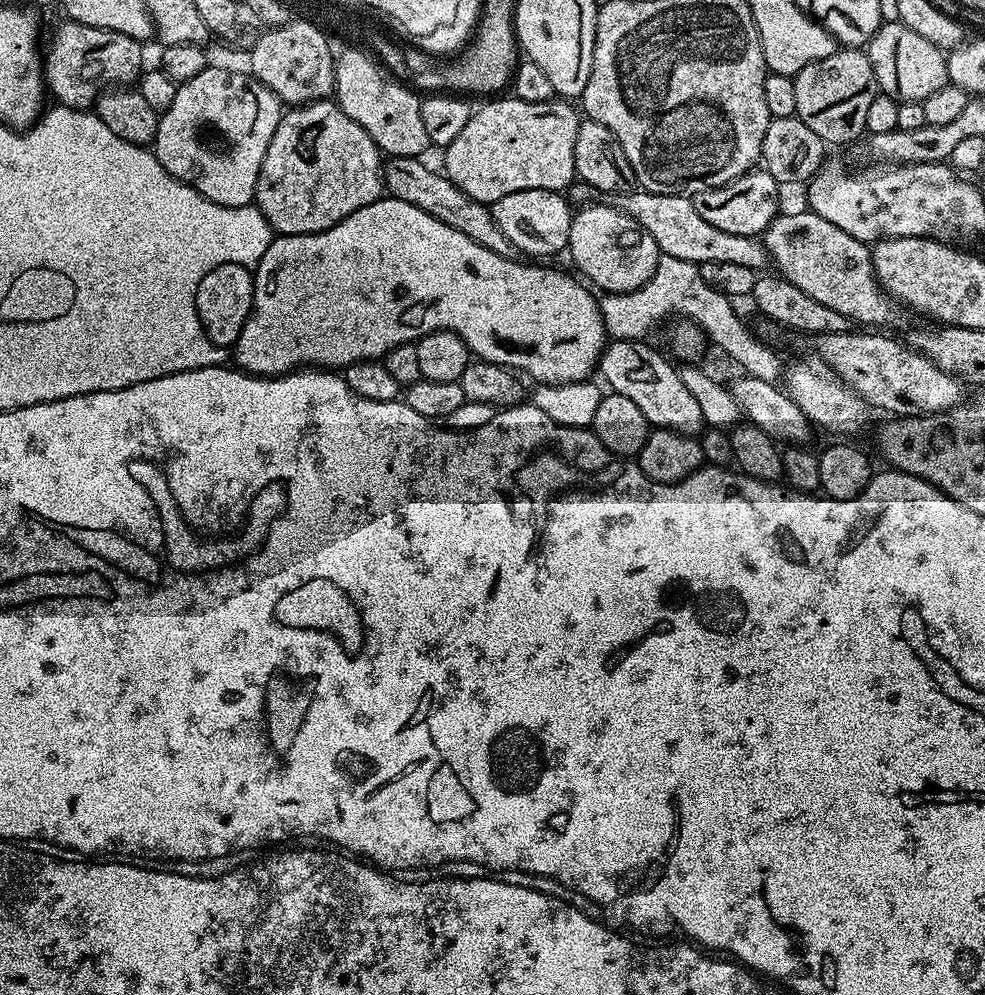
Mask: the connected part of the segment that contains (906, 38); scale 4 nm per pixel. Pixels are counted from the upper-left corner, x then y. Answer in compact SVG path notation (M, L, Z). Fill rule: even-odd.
M899 22L891 23L881 23L866 45L879 91L885 96L893 96L897 102L930 98L934 90L948 83L945 53L938 46L926 42L926 38L914 34L914 30L910 30L906 25Z

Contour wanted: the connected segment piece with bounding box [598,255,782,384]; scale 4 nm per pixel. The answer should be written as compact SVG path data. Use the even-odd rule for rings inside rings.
M661 255L660 261L656 263L654 274L640 288L633 292L609 292L599 297L600 313L604 323L605 333L612 340L644 340L647 332L655 326L659 320L664 320L667 316L680 316L685 321L699 326L700 331L704 333L709 341L712 340L737 364L741 373L760 378L761 380L776 384L782 376L782 364L780 368L780 356L776 352L771 352L766 345L762 344L740 321L738 313L732 309L733 301L725 296L723 292L714 290L702 278L700 265L691 264L682 258L670 258Z

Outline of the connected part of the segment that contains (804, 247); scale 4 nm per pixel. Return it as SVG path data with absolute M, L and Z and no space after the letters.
M810 210L804 212L788 212L777 215L772 224L762 233L762 243L768 252L768 259L774 265L775 271L783 276L798 290L810 294L822 306L830 306L830 310L838 310L838 314L845 316L849 322L858 323L860 326L880 326L876 324L896 324L900 320L901 305L895 303L876 281L872 269L872 254L869 245L858 242L846 234L846 230L838 230L834 222L826 222L826 218L818 218Z

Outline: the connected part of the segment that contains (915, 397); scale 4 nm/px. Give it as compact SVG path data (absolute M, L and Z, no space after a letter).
M876 330L856 331L860 332L825 332L817 339L820 341L816 348L824 355L823 363L836 372L843 384L853 388L865 405L885 408L888 414L899 418L946 412L965 399L965 385L959 376L951 376L934 366L930 358L915 352L903 339L891 340L888 336L879 336Z

